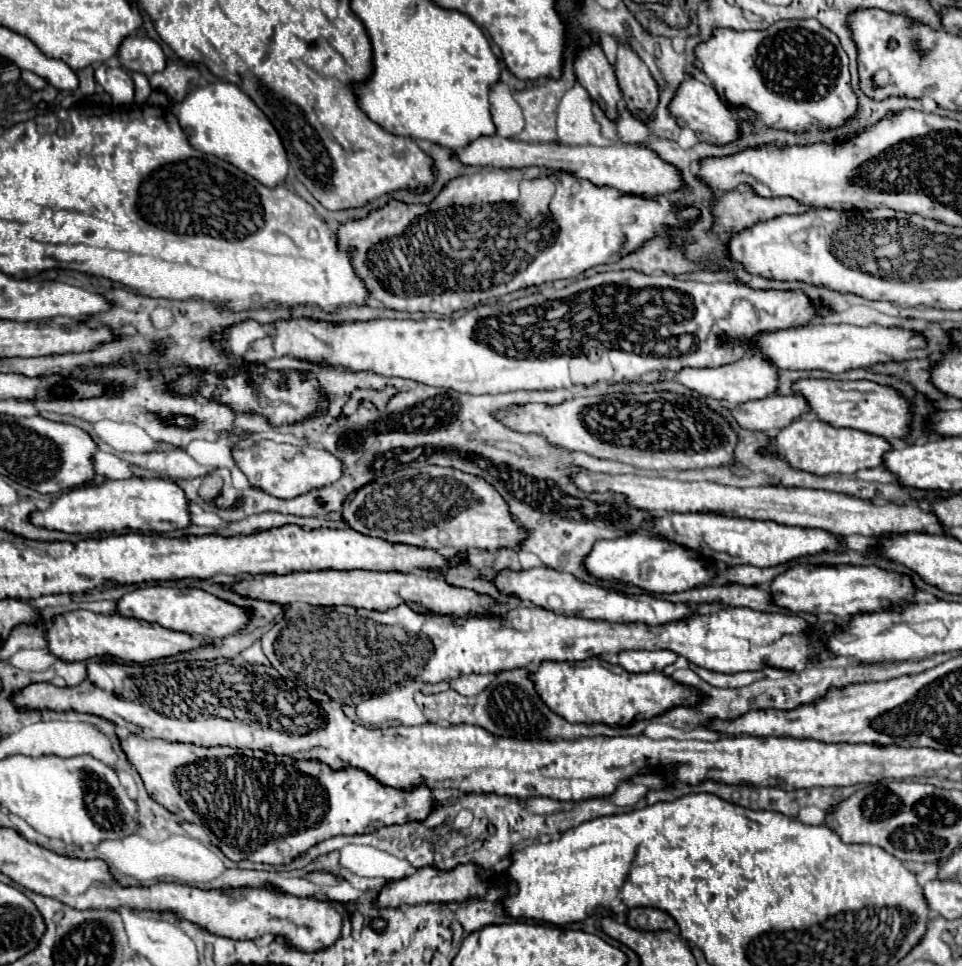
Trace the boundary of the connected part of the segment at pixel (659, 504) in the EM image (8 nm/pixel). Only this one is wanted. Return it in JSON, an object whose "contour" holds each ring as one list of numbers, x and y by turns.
{"contour":[[580,470,570,476,576,488,584,492,614,492,626,496,630,506,644,510,648,514,662,512,714,512,724,516,744,516,754,520,772,520,786,526,820,528,832,534,862,534,862,536,882,536,882,534,902,534,902,532,928,532,942,534,944,528,932,512,922,510,912,504,884,504,874,506,854,496,828,492,828,490,806,490,806,488,784,488,784,486,758,486,758,488,734,488,716,482,680,482,656,476,638,474,608,474]]}

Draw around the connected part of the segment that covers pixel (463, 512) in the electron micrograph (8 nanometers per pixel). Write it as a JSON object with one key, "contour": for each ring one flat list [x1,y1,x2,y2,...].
{"contour":[[404,468,390,476,378,478,370,482,368,486,362,486,358,492,350,494,344,500,342,518,352,530,364,536,382,538,392,544,408,544,408,546,420,546,420,548,432,548,432,550,456,548,460,552,470,550,470,548,496,550,504,546,518,550,518,542,526,536,526,532,524,528,516,526,516,522,512,520,508,512,508,504,502,500,502,496,478,476,464,474,460,470,454,470,452,478,444,474,446,472,442,472,442,476,438,478,432,478,428,472,420,468]]}

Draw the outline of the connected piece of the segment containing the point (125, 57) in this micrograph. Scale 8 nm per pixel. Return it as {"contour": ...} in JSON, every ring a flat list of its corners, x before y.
{"contour":[[148,36,126,38,120,46,118,58,124,68,146,74,146,76,152,76,154,72,160,72,166,66,164,50,160,48,160,44,156,44]]}

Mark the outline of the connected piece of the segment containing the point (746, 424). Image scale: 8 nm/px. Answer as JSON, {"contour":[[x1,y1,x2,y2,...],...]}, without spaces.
{"contour":[[802,394,792,396,768,396,764,400,752,400,732,408,734,418,742,428,760,430,760,432,778,432,784,426,790,426,798,416,810,414,808,402]]}

